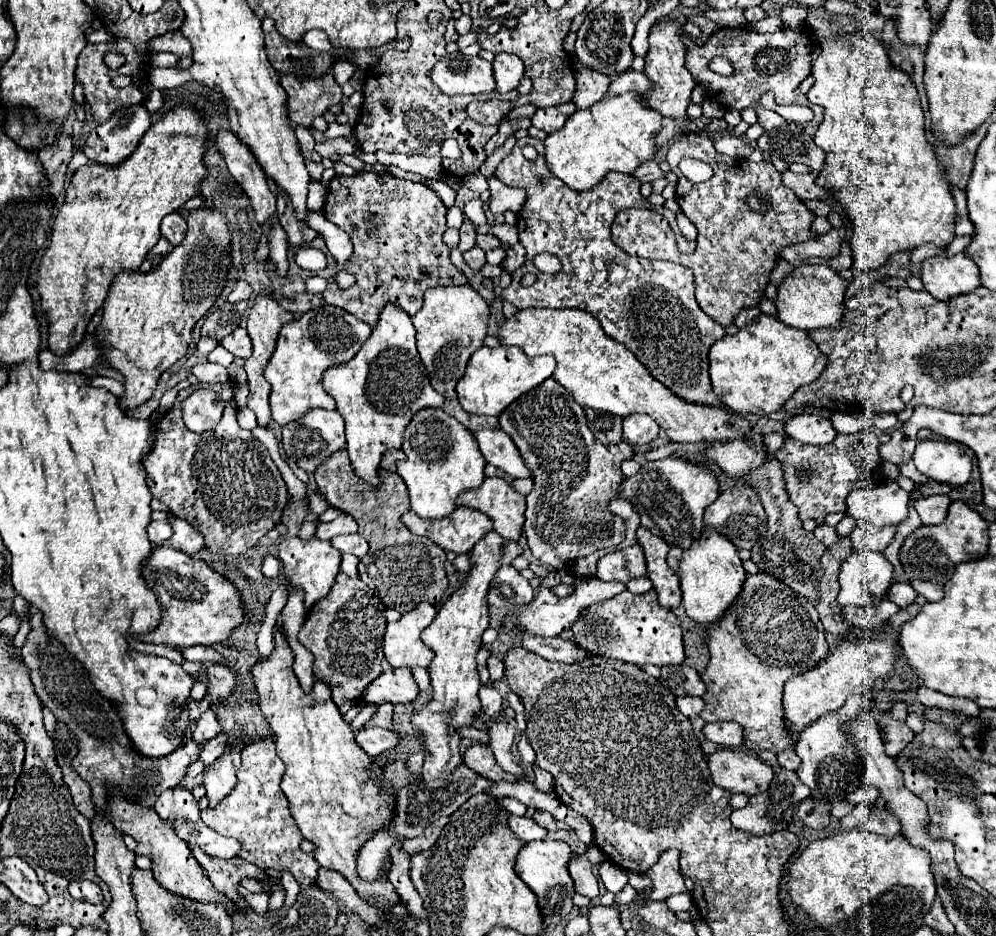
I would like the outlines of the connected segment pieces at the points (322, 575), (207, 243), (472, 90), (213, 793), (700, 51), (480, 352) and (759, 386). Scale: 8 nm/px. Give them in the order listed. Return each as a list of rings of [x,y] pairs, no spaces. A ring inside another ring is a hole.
[[[286,538],[280,542],[278,550],[278,558],[282,562],[282,572],[288,580],[288,586],[292,590],[304,590],[306,610],[316,606],[318,600],[326,598],[326,594],[330,594],[334,578],[340,572],[340,552],[332,548],[330,542],[322,542],[318,538],[312,538],[308,542],[302,542],[300,538]]]
[[[206,206],[192,210],[188,216],[188,232],[182,244],[178,244],[160,266],[152,268],[148,274],[118,274],[114,280],[110,294],[104,302],[104,318],[98,326],[98,346],[102,358],[108,366],[124,376],[124,394],[118,400],[120,410],[132,410],[152,398],[158,378],[164,370],[176,364],[188,352],[188,344],[192,340],[192,330],[196,322],[214,306],[216,298],[224,290],[230,272],[230,232],[226,228],[226,216],[222,212],[212,212]]]
[[[460,52],[446,54],[430,70],[432,82],[448,96],[456,94],[488,94],[494,90],[492,64]]]
[[[232,750],[204,768],[204,786],[210,806],[216,806],[236,786],[236,770],[240,766],[240,750]]]
[[[720,28],[714,32],[704,46],[698,46],[692,36],[688,36],[684,30],[680,30],[680,38],[686,48],[686,70],[694,76],[696,84],[708,90],[710,100],[718,102],[724,108],[734,108],[734,110],[744,110],[744,108],[754,108],[758,114],[758,122],[766,128],[778,128],[786,120],[776,114],[774,110],[766,110],[758,104],[760,96],[764,92],[774,92],[776,104],[788,106],[788,104],[804,104],[808,106],[810,102],[804,98],[804,94],[798,92],[800,82],[810,74],[812,68],[812,34],[808,28],[796,32],[790,28],[784,28],[774,34],[758,34],[748,28]],[[716,56],[726,56],[730,58],[734,66],[732,76],[718,76],[708,68],[708,62]]]
[[[482,346],[470,356],[466,372],[456,386],[460,406],[468,414],[498,416],[516,398],[520,398],[522,394],[526,394],[528,390],[536,388],[546,378],[550,378],[554,368],[556,368],[556,360],[552,356],[530,358],[520,348],[514,346],[498,346],[498,348]]]
[[[760,314],[736,334],[714,342],[708,358],[714,394],[740,414],[770,414],[780,410],[796,388],[814,382],[826,368],[826,356],[808,338],[808,332],[790,328],[770,314]]]

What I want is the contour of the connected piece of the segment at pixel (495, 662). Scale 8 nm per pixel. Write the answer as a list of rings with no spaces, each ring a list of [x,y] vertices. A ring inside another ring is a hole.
[[[492,654],[492,656],[488,658],[488,674],[490,674],[490,680],[492,680],[492,682],[502,680],[502,676],[504,676],[502,660],[500,660],[496,654]]]

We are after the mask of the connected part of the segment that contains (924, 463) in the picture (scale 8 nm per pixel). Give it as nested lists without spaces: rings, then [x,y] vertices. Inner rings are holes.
[[[920,440],[914,450],[914,466],[936,482],[962,486],[970,480],[972,460],[954,442],[948,440]]]

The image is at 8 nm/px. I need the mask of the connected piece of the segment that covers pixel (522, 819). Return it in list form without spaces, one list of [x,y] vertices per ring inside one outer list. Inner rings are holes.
[[[510,816],[508,820],[512,832],[522,840],[522,842],[534,842],[534,840],[544,840],[546,830],[538,826],[532,818],[528,816]]]

